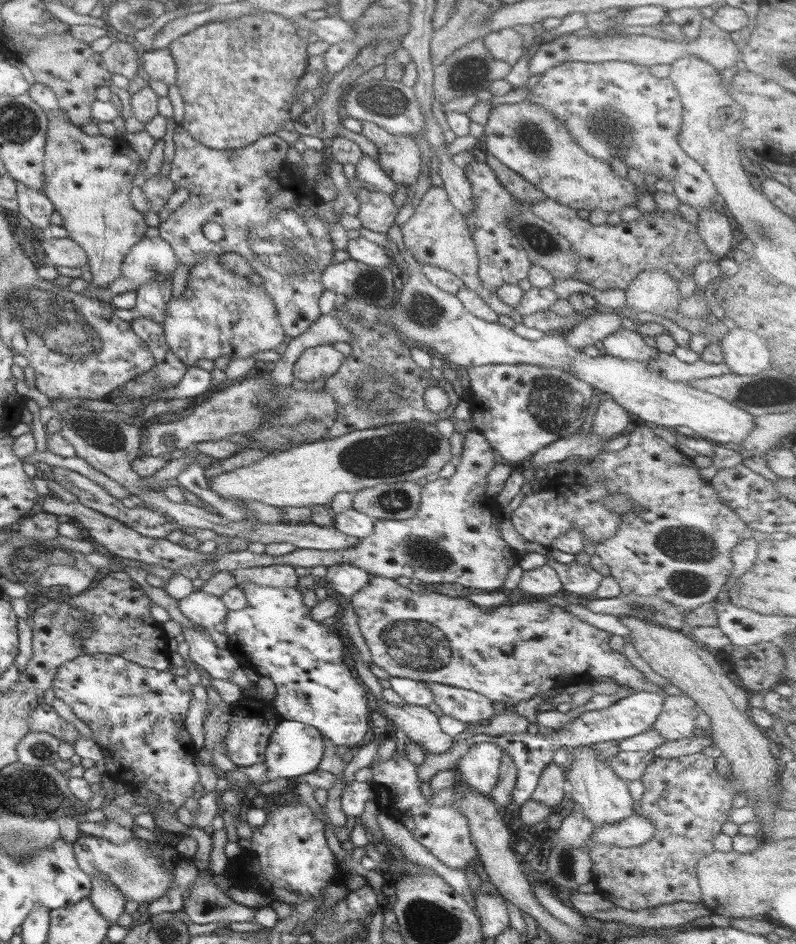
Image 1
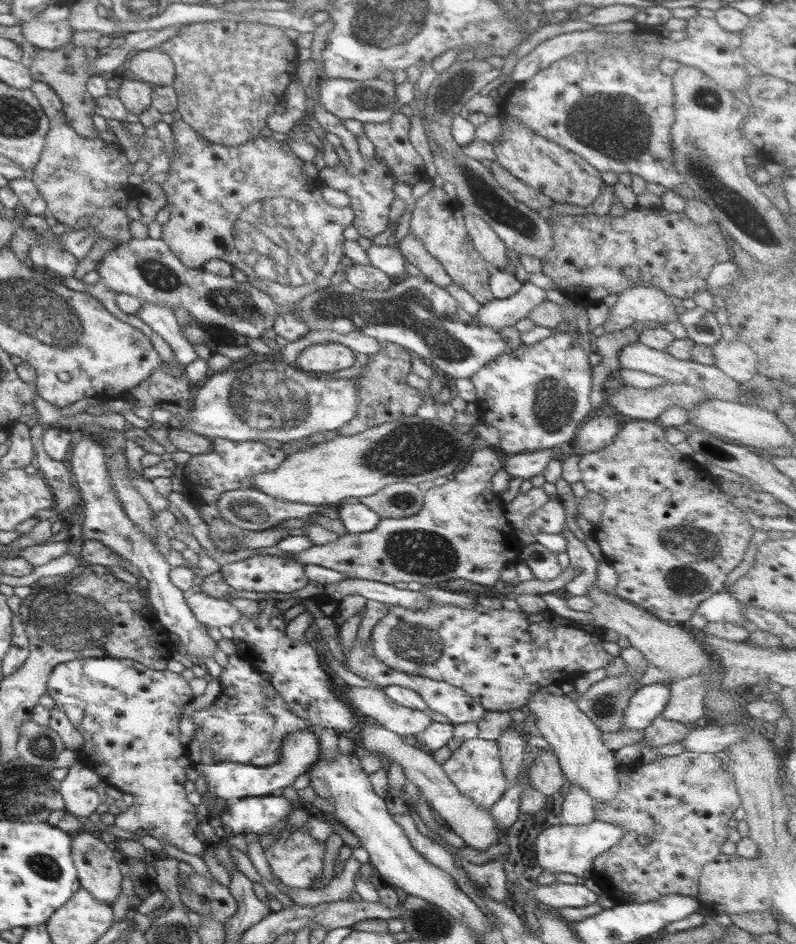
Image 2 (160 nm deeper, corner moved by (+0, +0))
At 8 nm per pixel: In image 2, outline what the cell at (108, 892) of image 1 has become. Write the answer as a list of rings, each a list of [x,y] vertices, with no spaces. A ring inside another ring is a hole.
[[[85,829],[69,835],[71,859],[80,887],[84,888],[95,900],[111,906],[120,892],[119,884],[123,877],[122,868],[117,860],[118,855],[98,838],[93,829]]]

